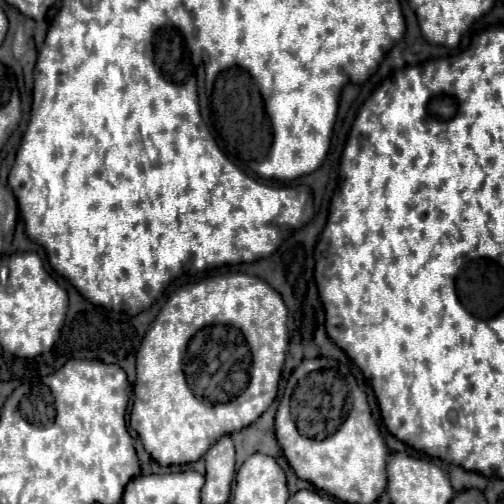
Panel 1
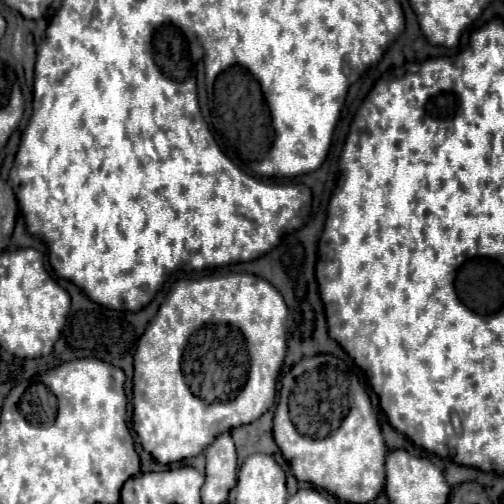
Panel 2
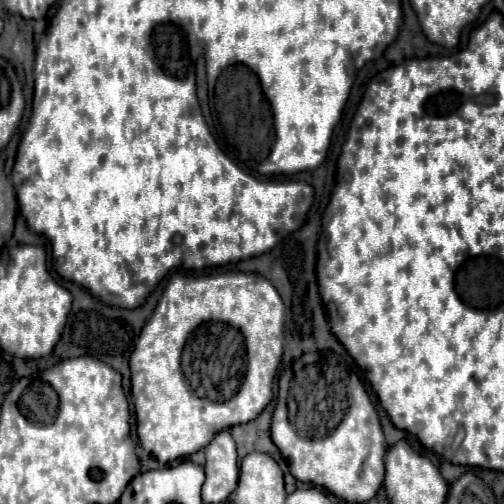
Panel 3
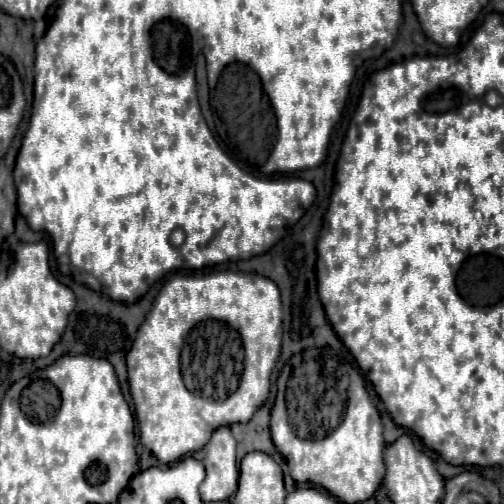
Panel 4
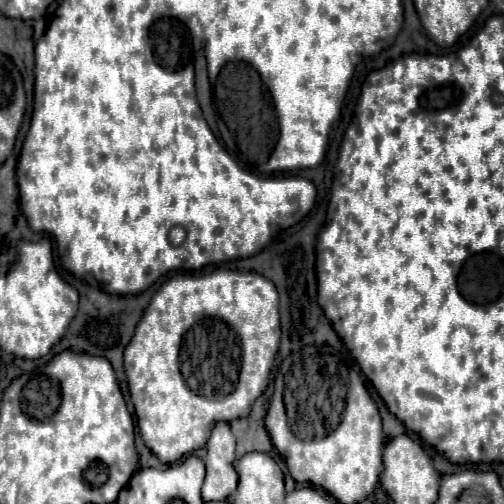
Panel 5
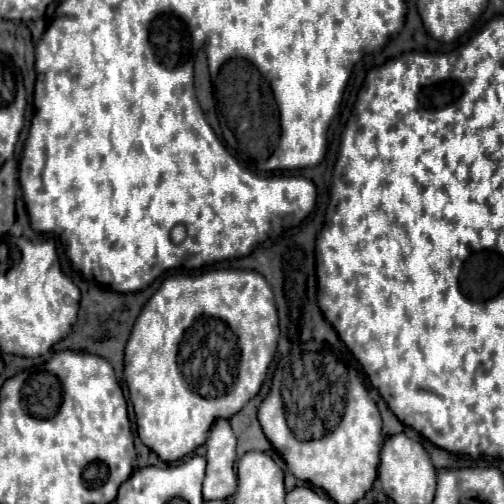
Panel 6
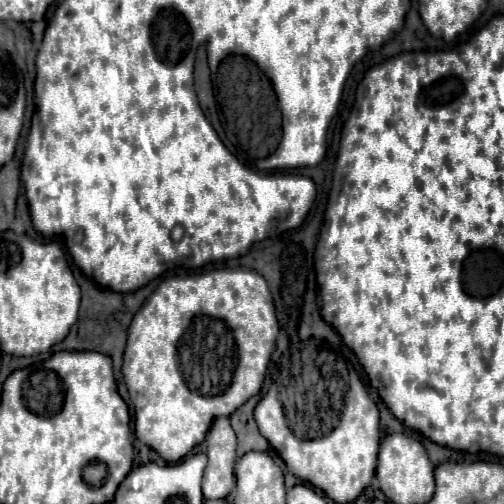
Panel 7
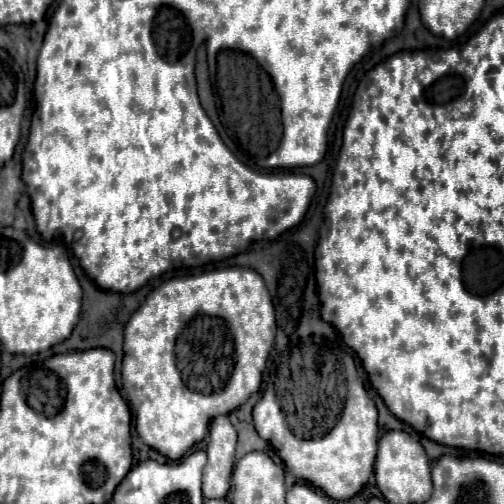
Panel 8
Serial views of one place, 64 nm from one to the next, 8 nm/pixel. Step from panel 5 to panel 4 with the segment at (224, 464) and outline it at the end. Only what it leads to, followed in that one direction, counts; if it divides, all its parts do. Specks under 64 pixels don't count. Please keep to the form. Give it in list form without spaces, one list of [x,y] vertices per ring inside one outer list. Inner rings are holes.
[[[228,426],[216,428],[210,442],[206,444],[206,478],[200,486],[204,502],[228,500],[238,486],[236,468],[236,440]]]

